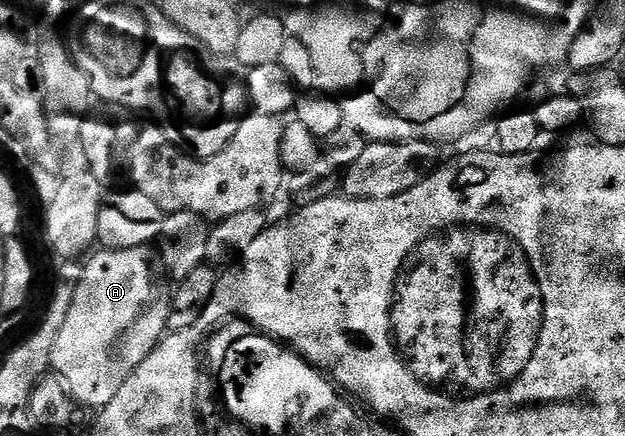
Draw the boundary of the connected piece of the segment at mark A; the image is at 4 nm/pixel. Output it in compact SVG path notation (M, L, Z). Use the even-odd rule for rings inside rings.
M146 247L102 249L95 252L89 258L91 261L87 263L78 285L73 286L74 298L68 311L68 319L64 319L60 335L56 335L56 347L50 356L50 364L53 372L66 380L72 396L85 405L87 410L101 411L108 403L112 403L116 399L116 391L120 391L131 375L146 364L148 355L167 332L165 329L170 321L172 289L162 282L163 274L156 264L155 254L153 257L150 252Z

